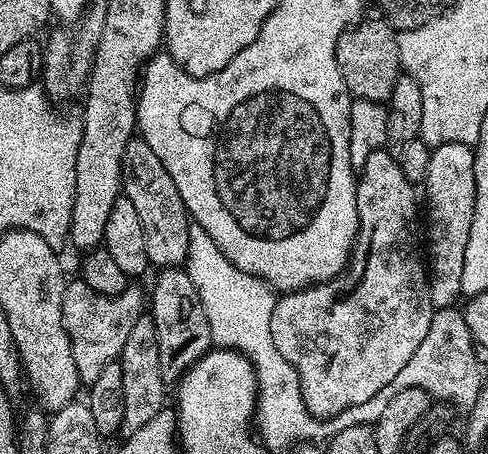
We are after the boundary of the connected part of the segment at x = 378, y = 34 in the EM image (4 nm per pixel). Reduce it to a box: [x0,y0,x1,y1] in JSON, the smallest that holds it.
[335,17,401,104]

